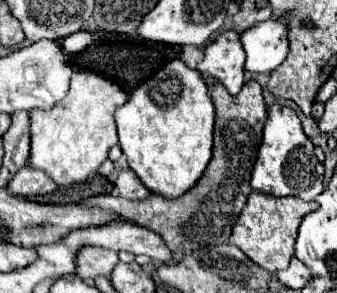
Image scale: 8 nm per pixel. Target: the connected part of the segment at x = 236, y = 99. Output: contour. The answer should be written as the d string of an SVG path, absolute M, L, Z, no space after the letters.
M257 80L245 82L243 90L237 96L231 96L223 84L215 82L211 90L211 98L215 104L215 144L213 158L205 168L199 182L187 190L187 194L179 198L163 198L159 194L151 194L145 200L127 200L121 196L99 194L87 198L79 204L85 208L99 208L117 214L125 222L139 224L157 232L167 248L175 254L189 254L201 246L225 244L231 236L231 230L241 214L241 208L251 194L251 170L257 158L257 148L261 144L263 122L267 118L267 106L261 96L261 86Z

